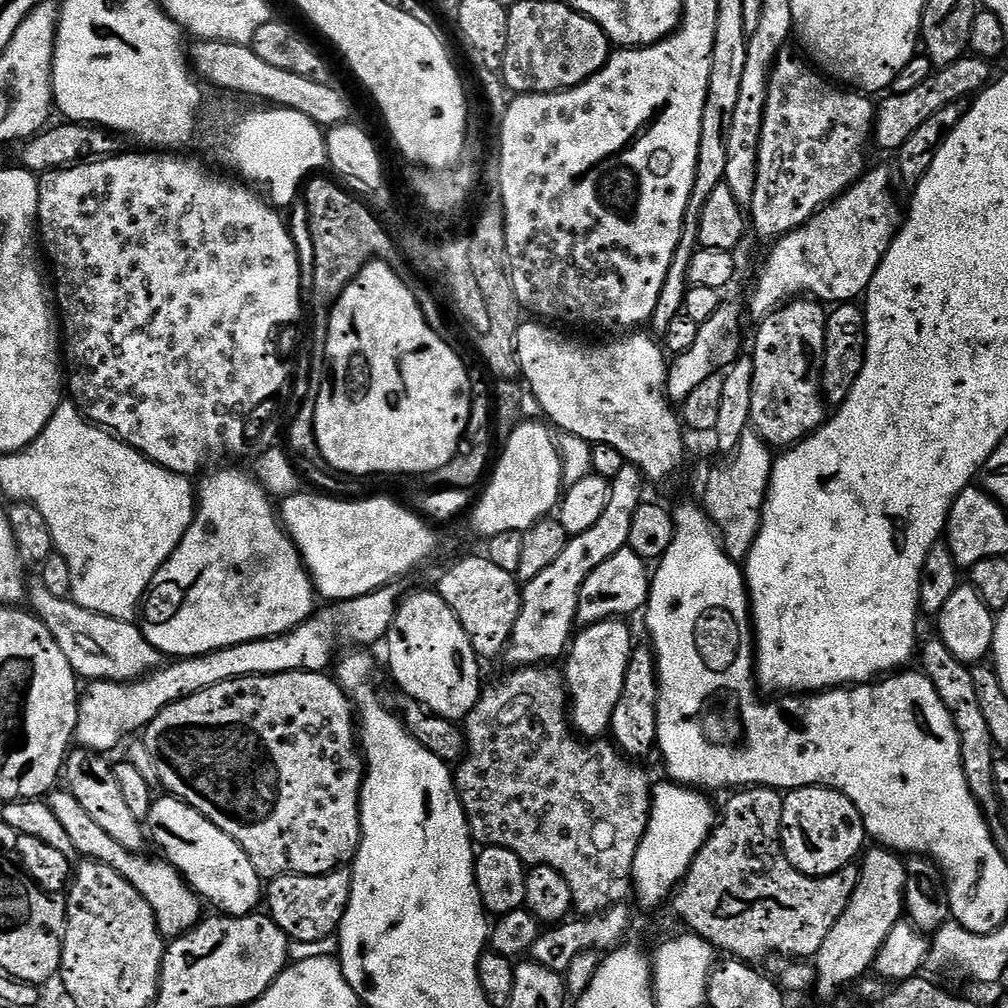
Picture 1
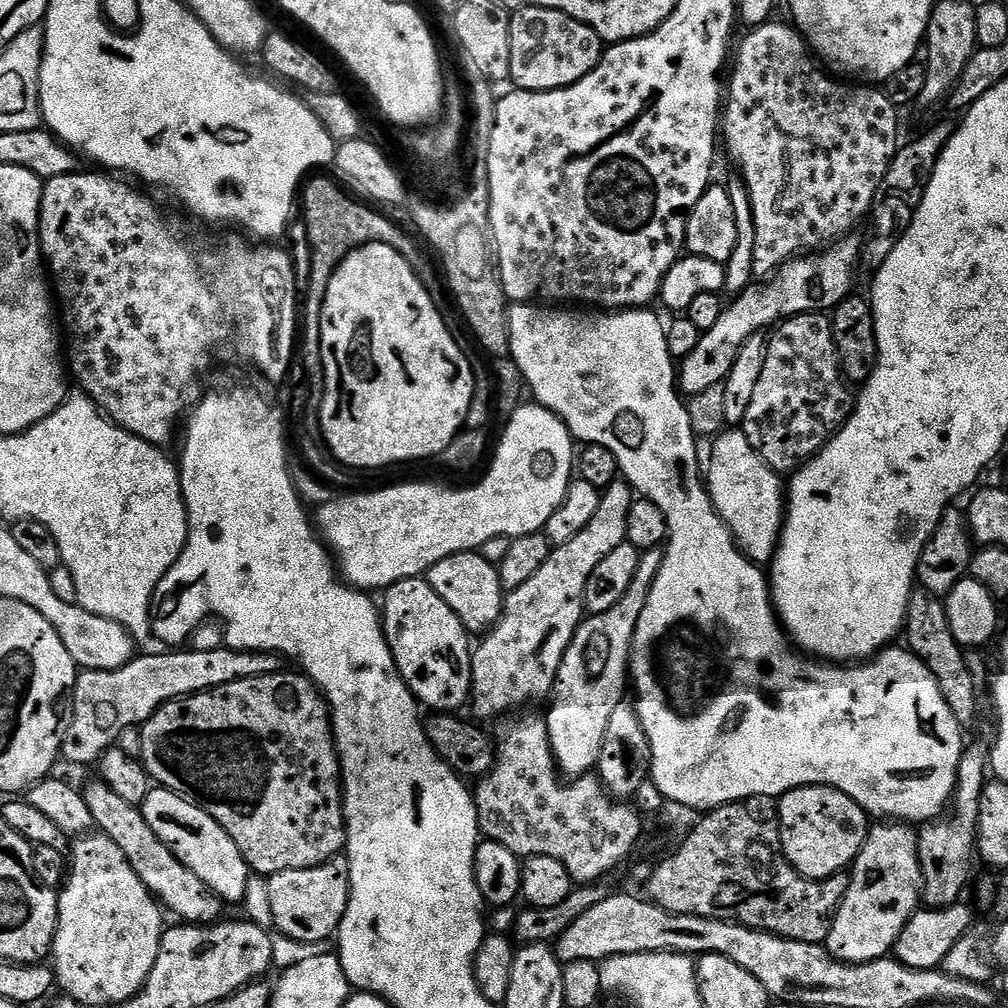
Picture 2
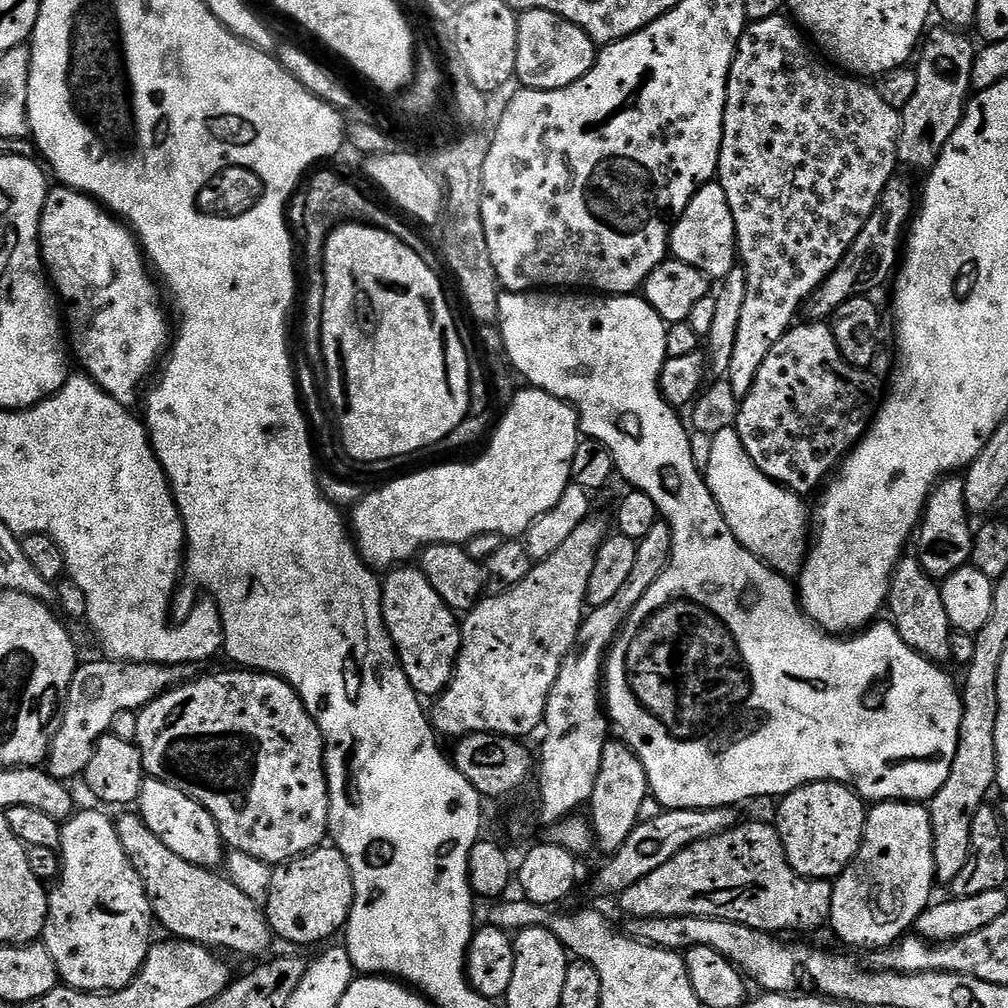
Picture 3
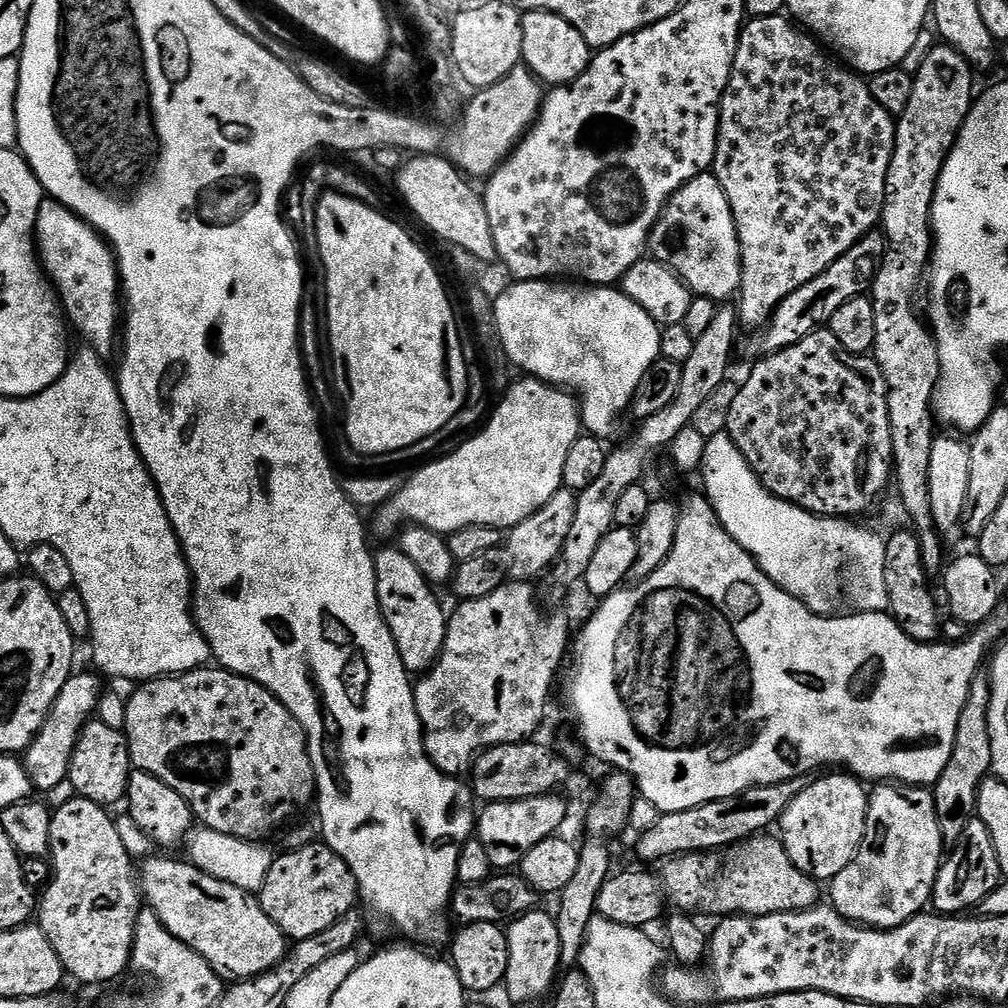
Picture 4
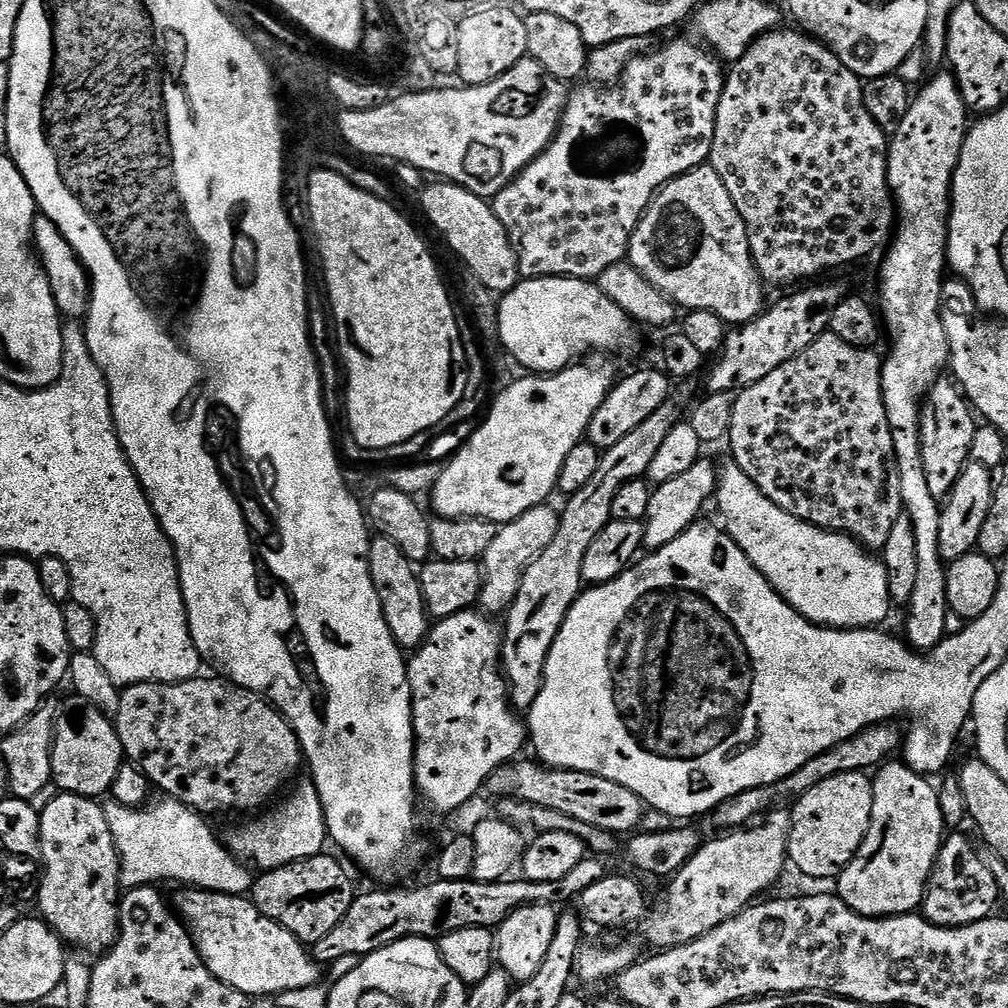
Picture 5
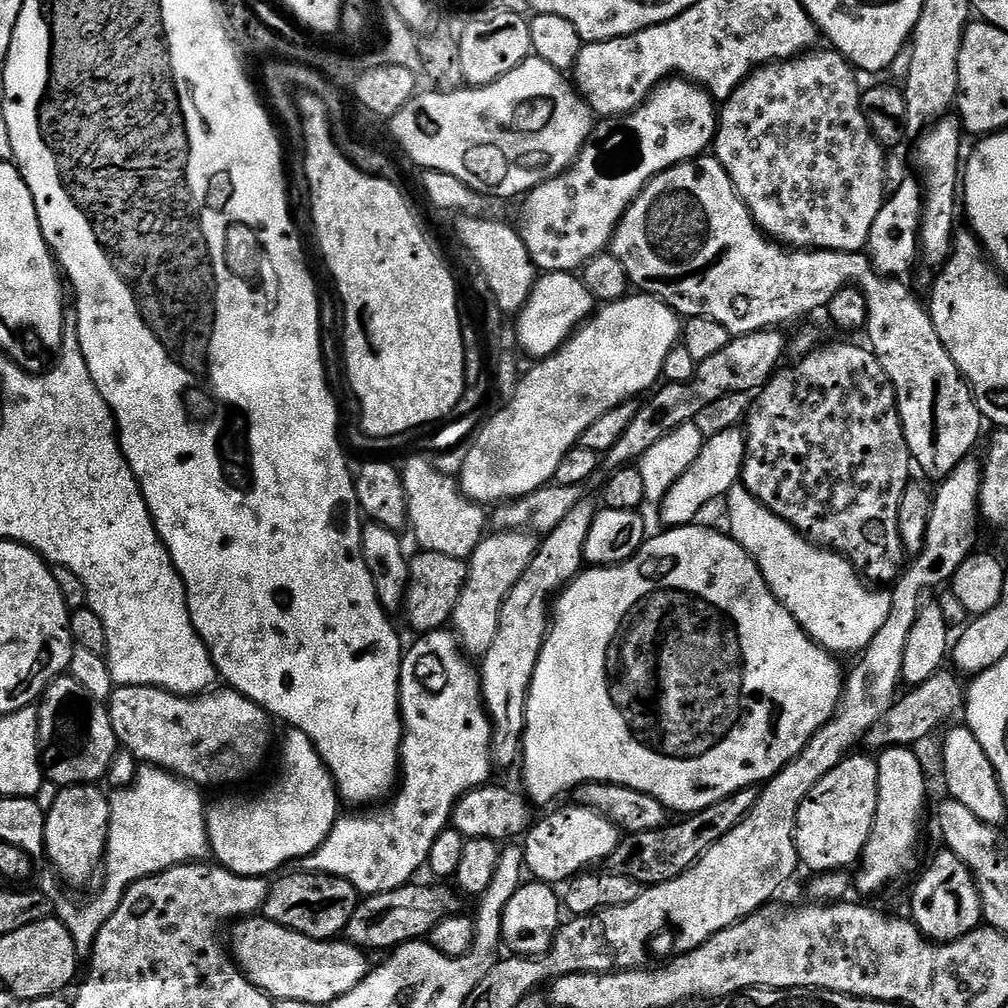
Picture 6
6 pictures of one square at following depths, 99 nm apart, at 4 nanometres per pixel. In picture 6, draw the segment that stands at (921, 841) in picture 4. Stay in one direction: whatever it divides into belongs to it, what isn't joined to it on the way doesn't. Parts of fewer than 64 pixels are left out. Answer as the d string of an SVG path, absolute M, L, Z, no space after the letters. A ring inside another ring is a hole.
M885 748L875 757L878 766L878 806L874 826L864 847L864 854L854 872L854 888L864 896L876 896L883 888L900 880L916 864L916 847L920 844L920 823L928 804L924 785L924 768L912 748Z

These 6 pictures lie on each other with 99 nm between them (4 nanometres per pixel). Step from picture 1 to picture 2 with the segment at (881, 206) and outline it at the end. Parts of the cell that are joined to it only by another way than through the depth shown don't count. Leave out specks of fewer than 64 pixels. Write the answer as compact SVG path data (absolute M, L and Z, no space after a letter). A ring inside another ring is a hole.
M856 234L842 236L815 254L788 261L771 278L760 283L753 282L737 296L731 297L718 323L703 332L698 346L694 346L686 359L679 361L679 391L691 398L702 394L702 390L710 390L710 386L723 384L744 343L751 336L761 333L762 328L771 329L790 316L799 316L801 312L831 313L847 296L853 295L852 283L856 280L861 251L861 237L856 237Z

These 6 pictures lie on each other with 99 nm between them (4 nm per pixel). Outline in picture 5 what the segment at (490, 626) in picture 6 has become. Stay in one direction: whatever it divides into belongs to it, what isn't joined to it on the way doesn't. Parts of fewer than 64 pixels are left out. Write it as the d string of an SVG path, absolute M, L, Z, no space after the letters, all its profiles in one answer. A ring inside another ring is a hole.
M542 503L537 508L526 510L526 514L518 519L497 527L494 542L490 542L490 550L486 550L482 561L484 585L478 604L485 613L507 613L518 594L518 586L522 586L522 578L530 562L534 562L534 558L538 558L538 554L542 554L550 542L554 542L554 534L558 534L560 525L560 512L548 507L547 503Z

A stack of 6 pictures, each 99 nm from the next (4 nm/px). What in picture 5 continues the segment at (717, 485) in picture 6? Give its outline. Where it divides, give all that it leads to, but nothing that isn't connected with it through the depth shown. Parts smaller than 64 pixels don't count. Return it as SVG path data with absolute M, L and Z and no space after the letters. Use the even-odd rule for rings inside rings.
M701 458L694 462L694 466L682 470L682 474L652 488L650 506L646 509L642 521L644 548L648 552L662 550L662 546L674 542L674 538L678 538L678 534L682 534L691 524L697 523L699 516L696 515L703 510L704 503L707 500L709 503L710 497L715 493L717 471L715 463L712 465L707 458Z

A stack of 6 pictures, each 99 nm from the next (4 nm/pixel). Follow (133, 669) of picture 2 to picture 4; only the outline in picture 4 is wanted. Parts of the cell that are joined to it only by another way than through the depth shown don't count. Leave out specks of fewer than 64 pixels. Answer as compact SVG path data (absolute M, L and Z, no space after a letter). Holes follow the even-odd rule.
M77 671L68 677L66 686L58 694L54 706L50 710L48 720L38 730L33 738L32 745L23 753L22 763L32 780L33 789L48 792L51 788L62 785L68 778L68 767L74 754L76 739L80 736L80 730L88 723L90 717L100 705L102 687L88 672Z

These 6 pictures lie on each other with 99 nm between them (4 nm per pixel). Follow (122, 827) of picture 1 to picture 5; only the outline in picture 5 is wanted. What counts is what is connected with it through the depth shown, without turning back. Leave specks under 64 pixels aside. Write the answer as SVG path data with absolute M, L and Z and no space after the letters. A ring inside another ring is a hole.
M184 886L174 899L174 908L196 941L208 969L226 986L242 995L275 998L286 990L302 990L321 979L321 965L315 963L304 941L278 926L244 896L207 892Z

